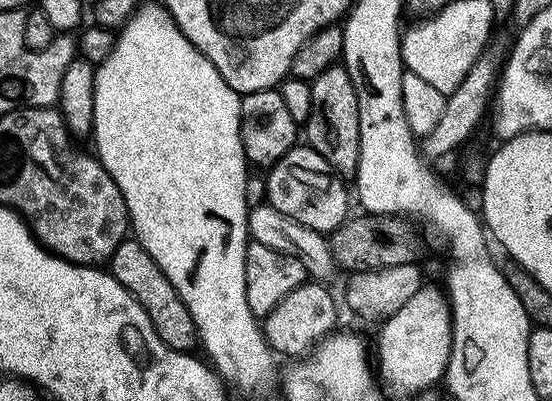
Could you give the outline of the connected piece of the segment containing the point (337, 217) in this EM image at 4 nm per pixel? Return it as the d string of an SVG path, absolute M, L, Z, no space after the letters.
M296 144L276 165L270 166L266 173L266 204L277 207L281 215L289 215L289 219L297 219L297 223L305 223L305 227L324 235L330 235L341 222L347 220L348 182L332 173L329 163L325 163L325 159L321 159L321 155L317 155L317 151L306 144Z

